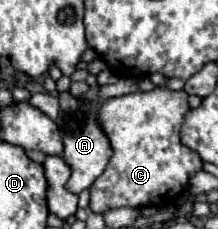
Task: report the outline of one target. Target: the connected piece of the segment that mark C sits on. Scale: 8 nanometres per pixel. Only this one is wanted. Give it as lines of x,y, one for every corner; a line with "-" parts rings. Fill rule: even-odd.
156,87
148,93
130,93
122,97
112,97
102,103
98,121
102,131
106,133
112,157
104,173
92,183
90,187
90,209
94,213
106,213
116,207
160,207
176,199
196,171
202,169
202,159
188,147
180,143
180,125
184,115
190,111
188,107
188,93
186,91
168,91
164,87

